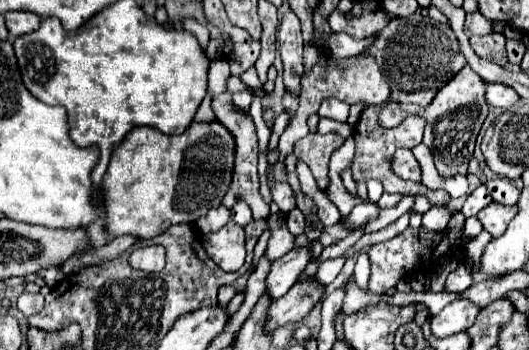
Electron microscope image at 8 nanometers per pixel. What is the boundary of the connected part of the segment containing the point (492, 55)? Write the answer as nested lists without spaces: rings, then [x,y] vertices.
[[[491,33],[491,35],[485,35],[485,37],[471,37],[469,42],[471,47],[473,47],[473,51],[479,57],[483,57],[487,61],[493,61],[497,65],[507,65],[509,63],[503,35]]]

